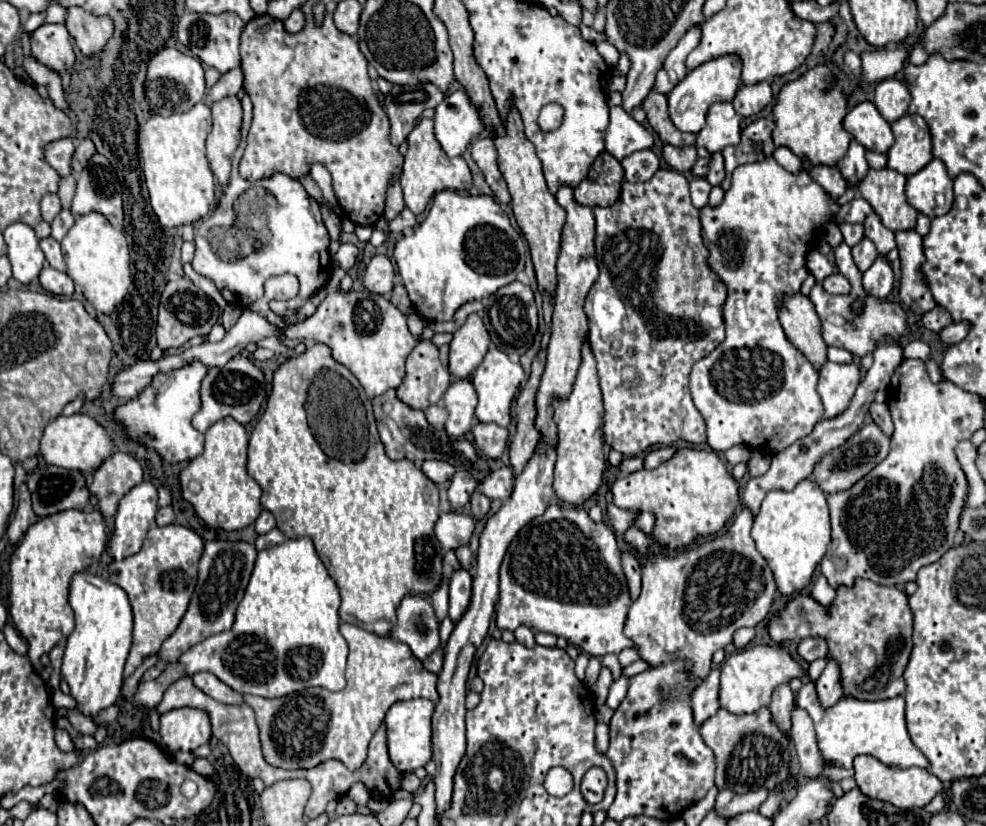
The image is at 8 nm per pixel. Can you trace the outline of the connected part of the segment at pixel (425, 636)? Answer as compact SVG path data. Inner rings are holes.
M419 595L405 597L397 609L397 625L391 637L409 645L421 661L439 649L439 623L429 599Z

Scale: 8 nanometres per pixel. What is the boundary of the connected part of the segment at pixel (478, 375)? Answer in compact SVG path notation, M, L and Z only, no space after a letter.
M491 345L483 363L471 375L471 383L479 395L479 403L475 409L477 421L479 423L497 423L501 427L507 427L511 423L511 403L523 381L525 381L523 367L519 363L513 363L503 351L499 351L495 345Z

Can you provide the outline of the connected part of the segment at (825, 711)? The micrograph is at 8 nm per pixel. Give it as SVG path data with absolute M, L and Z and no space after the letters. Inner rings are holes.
M807 681L797 697L797 705L805 709L813 723L815 723L815 733L817 733L817 743L821 757L825 763L851 769L853 759L861 753L873 755L879 761L883 761L889 767L929 767L929 761L925 755L911 743L911 737L905 727L905 699L891 697L883 701L859 701L851 695L843 695L833 707L823 707L819 703L815 683Z

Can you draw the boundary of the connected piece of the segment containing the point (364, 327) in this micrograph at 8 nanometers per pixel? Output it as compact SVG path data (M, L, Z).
M333 271L327 281L327 297L319 305L317 313L303 323L285 329L287 339L299 339L309 343L325 343L333 351L333 359L345 365L361 383L369 399L383 395L387 389L397 389L405 377L405 359L417 345L417 339L409 333L405 315L383 295L367 291L339 293L339 271Z

